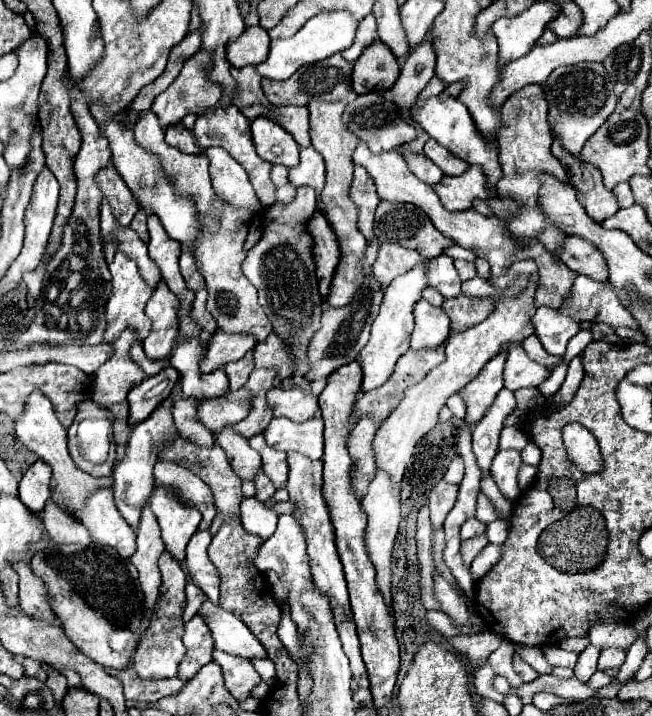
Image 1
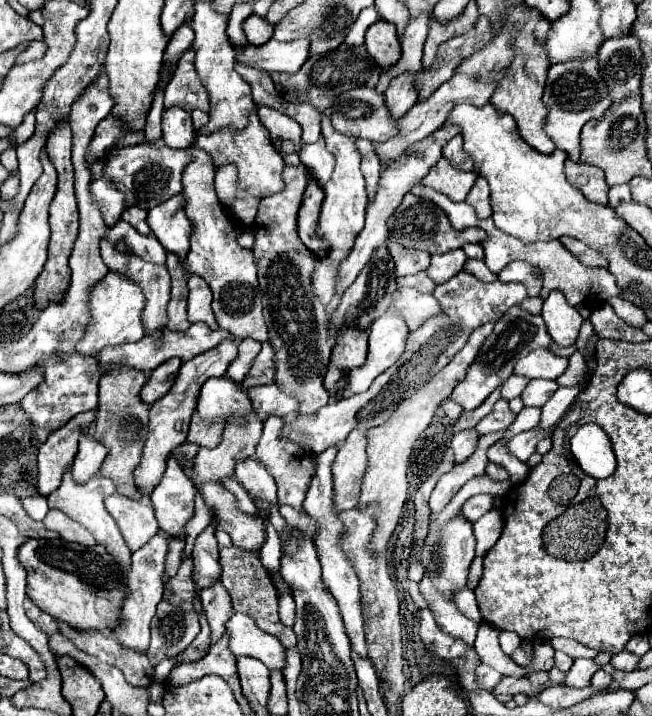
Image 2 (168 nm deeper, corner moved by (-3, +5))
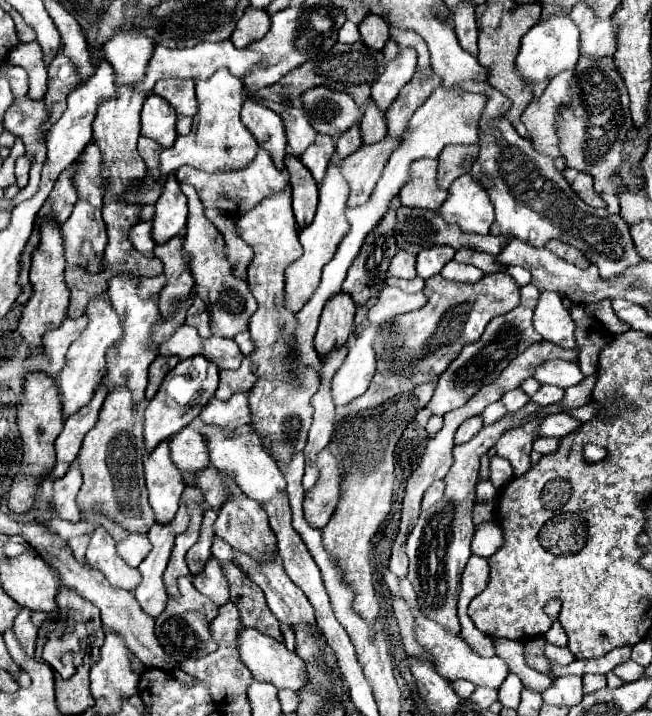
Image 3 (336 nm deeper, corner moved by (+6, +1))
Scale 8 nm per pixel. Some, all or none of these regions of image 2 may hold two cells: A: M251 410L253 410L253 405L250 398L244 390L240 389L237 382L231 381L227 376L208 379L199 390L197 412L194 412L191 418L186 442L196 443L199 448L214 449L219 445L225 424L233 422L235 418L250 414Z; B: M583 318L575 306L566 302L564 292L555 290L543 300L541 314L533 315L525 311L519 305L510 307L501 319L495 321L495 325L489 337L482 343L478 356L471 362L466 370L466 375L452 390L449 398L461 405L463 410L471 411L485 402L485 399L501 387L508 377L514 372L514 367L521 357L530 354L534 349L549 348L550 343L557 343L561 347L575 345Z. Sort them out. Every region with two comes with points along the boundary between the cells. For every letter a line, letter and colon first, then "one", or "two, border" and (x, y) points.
A: two, border (197, 412), (208, 423), (220, 420), (224, 424)
B: two, border (541, 314), (545, 328), (553, 341)

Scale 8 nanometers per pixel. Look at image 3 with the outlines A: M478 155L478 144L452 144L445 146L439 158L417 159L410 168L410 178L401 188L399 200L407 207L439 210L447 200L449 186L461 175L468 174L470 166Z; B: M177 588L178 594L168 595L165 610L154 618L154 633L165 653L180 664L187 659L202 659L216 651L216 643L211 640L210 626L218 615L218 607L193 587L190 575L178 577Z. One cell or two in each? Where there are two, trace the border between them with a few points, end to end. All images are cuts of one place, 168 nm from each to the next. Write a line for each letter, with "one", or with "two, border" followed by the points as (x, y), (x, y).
A: two, border (438, 158), (436, 170), (437, 183), (447, 190)
B: one

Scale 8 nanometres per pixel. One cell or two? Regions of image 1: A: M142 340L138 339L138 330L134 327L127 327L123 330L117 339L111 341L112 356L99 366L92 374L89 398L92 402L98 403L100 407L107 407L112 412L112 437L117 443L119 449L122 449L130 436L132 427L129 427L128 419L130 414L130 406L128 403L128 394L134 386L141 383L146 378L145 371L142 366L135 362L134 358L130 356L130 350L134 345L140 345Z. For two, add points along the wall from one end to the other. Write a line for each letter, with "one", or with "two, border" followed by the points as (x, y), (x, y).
A: one

